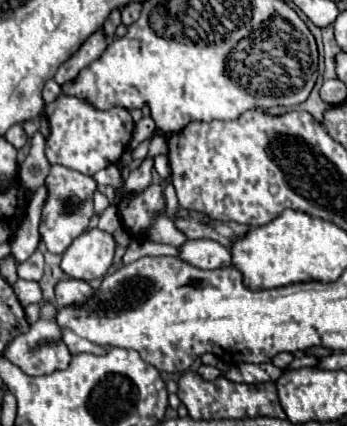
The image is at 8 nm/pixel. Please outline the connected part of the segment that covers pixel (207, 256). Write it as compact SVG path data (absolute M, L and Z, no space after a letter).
M186 240L178 248L178 258L202 270L216 270L232 264L230 250L214 240Z

